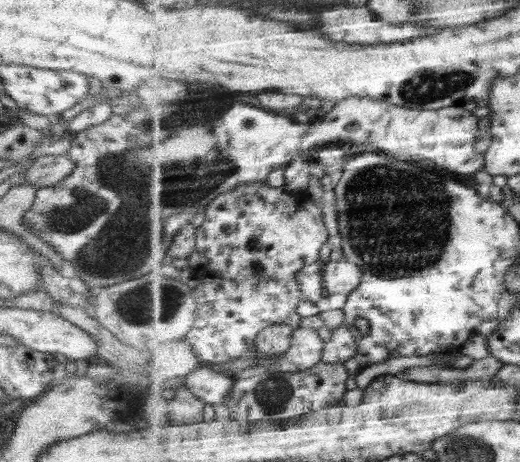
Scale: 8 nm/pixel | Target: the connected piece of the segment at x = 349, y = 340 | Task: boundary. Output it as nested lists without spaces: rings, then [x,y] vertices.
[[[341,326],[334,329],[331,339],[325,343],[323,361],[327,363],[346,364],[352,360],[359,351],[357,336],[349,326]]]

